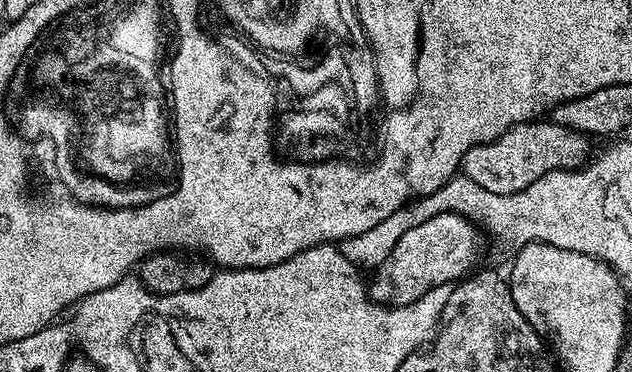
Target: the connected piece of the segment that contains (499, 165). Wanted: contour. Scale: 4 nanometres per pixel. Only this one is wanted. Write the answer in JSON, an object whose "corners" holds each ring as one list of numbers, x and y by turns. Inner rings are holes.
{"corners":[[552,119,526,121,504,131,504,135,495,141,468,151,462,161,461,172,486,191,496,191,496,195,512,195,516,191,524,191,524,187,536,183,536,179,546,173,557,169,582,168,591,156,590,144,592,141,587,134,557,125]]}

